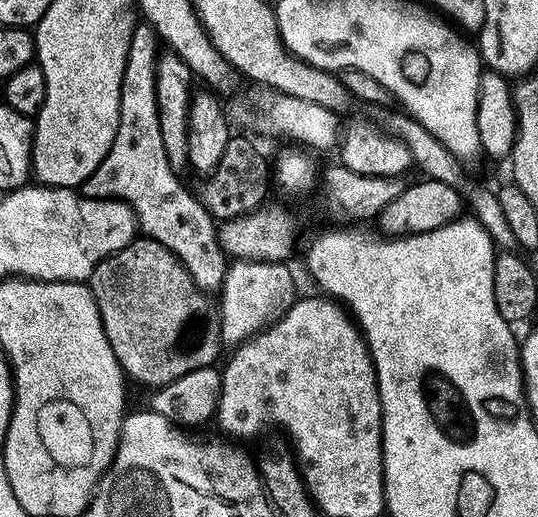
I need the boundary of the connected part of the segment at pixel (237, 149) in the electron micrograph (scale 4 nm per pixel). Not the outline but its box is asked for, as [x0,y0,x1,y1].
[198,135,270,221]

